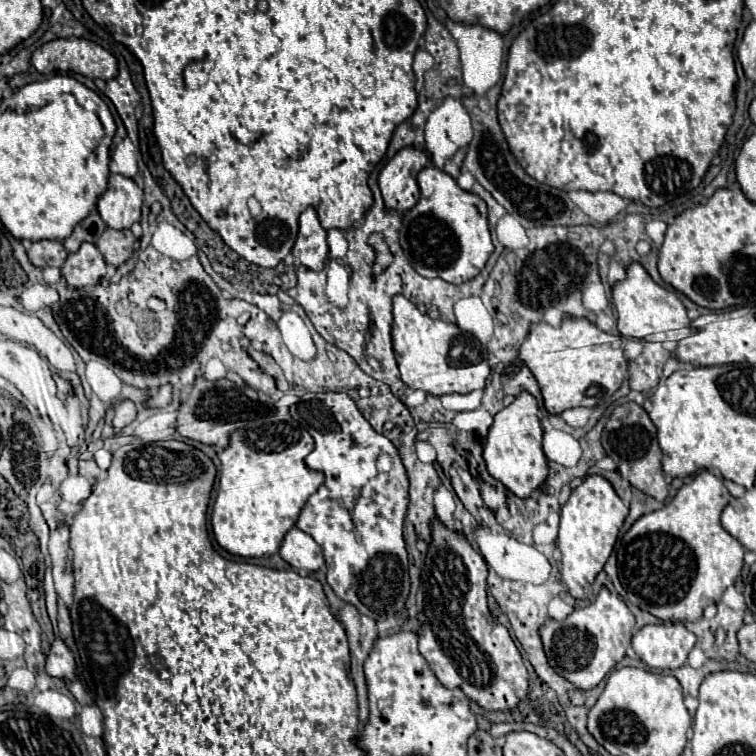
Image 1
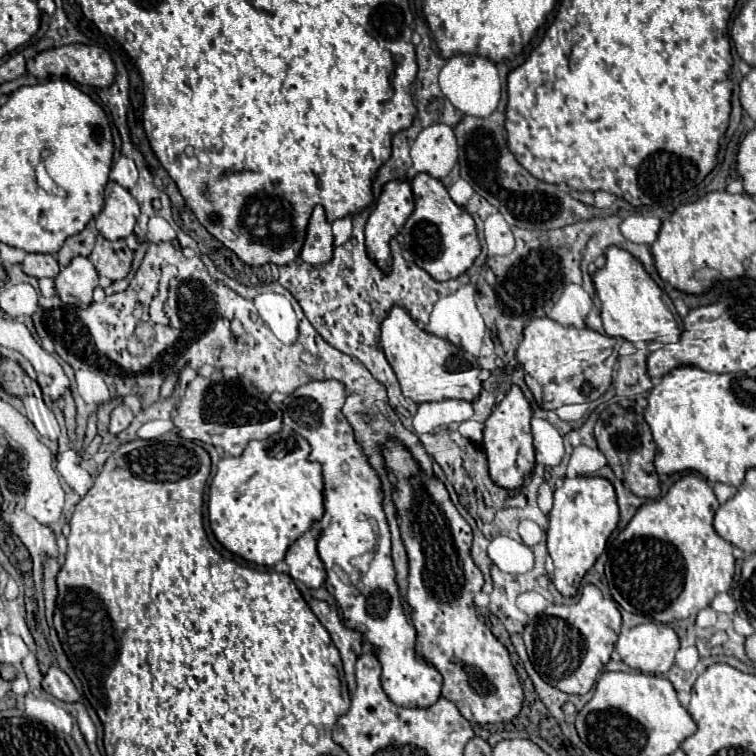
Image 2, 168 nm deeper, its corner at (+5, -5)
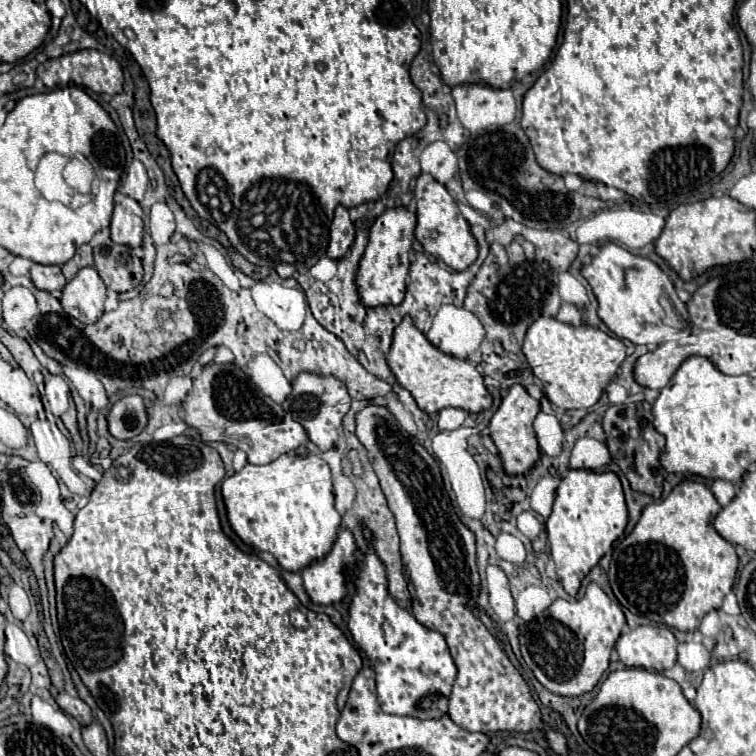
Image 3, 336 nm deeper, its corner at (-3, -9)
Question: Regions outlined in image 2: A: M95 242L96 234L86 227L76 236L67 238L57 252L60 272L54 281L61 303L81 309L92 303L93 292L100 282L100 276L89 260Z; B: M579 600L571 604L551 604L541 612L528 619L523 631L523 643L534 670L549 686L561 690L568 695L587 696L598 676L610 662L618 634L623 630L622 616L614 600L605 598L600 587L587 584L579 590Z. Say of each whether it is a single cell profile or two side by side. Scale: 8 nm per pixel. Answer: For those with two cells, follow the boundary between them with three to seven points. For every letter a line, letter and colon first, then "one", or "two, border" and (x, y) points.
A: two, border (88, 257), (77, 255), (65, 267), (60, 269)
B: one

